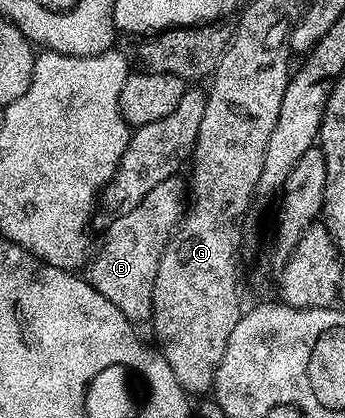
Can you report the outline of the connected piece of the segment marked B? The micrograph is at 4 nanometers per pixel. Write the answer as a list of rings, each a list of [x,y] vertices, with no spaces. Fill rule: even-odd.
[[[175,175],[164,179],[164,183],[152,187],[152,191],[148,191],[148,195],[144,195],[142,202],[132,207],[132,211],[117,214],[102,237],[102,246],[99,249],[97,246],[96,252],[89,258],[88,268],[84,273],[86,280],[92,287],[96,287],[96,291],[100,291],[100,295],[104,295],[104,299],[116,303],[116,307],[124,311],[131,323],[139,323],[138,321],[142,320],[145,322],[151,316],[153,283],[156,282],[156,271],[160,266],[161,256],[164,255],[166,245],[169,244],[176,226],[188,208],[188,185],[180,178],[181,176]]]

